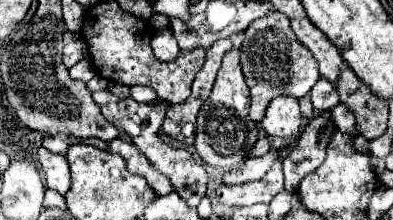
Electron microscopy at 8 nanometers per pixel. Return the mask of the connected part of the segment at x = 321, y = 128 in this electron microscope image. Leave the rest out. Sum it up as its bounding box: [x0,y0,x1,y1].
[283,116,335,194]

